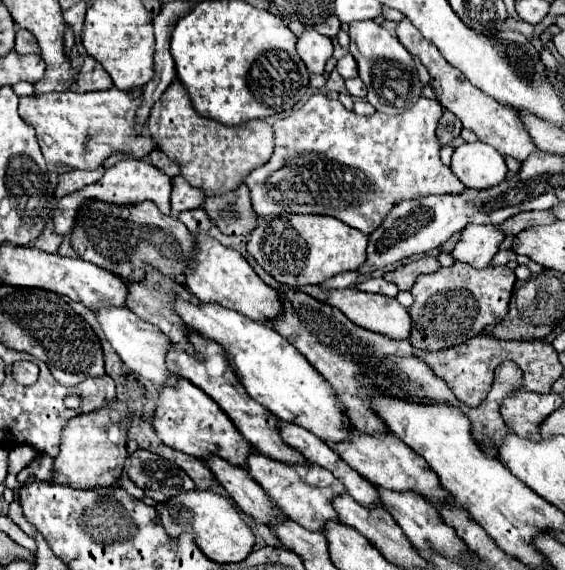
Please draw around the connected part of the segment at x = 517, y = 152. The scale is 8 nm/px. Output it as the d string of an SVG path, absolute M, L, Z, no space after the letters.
M402 19L402 21L398 23L396 33L398 33L400 43L402 43L410 53L418 55L420 61L424 63L424 67L428 69L430 79L432 79L432 81L430 81L430 87L434 89L438 103L440 103L444 109L448 109L450 113L454 113L454 115L462 121L462 127L464 127L464 129L470 129L472 133L476 133L476 137L478 137L480 141L490 143L490 145L496 147L502 155L514 157L514 159L518 159L520 163L526 161L526 157L530 157L532 153L540 151L540 149L534 145L534 141L528 137L528 131L526 131L526 127L522 125L520 115L518 115L514 109L500 105L498 101L494 101L492 97L488 97L486 93L482 93L478 87L474 87L470 81L466 81L466 77L464 77L458 69L454 69L454 67L440 55L440 51L438 51L430 41L426 41L426 39L422 37L422 33L420 33L408 19Z

